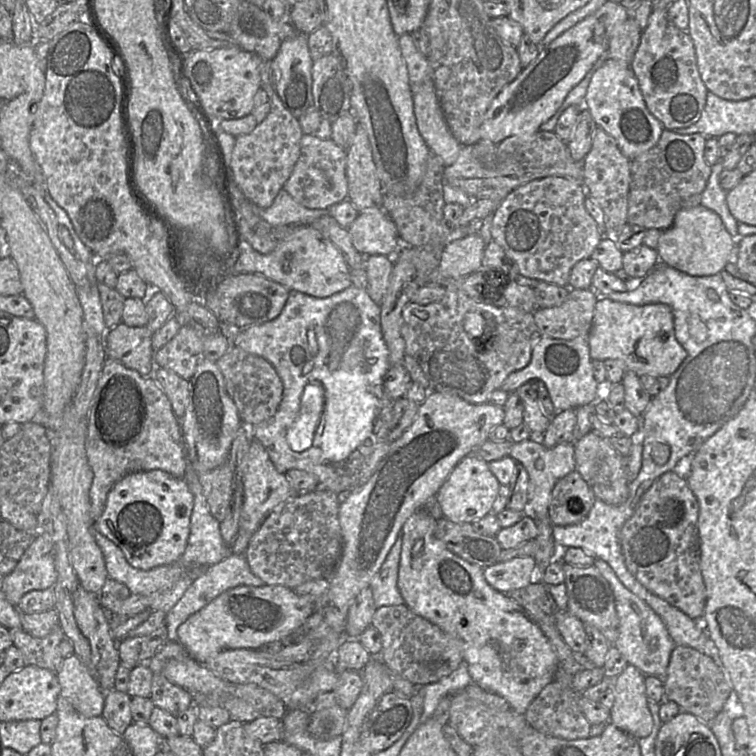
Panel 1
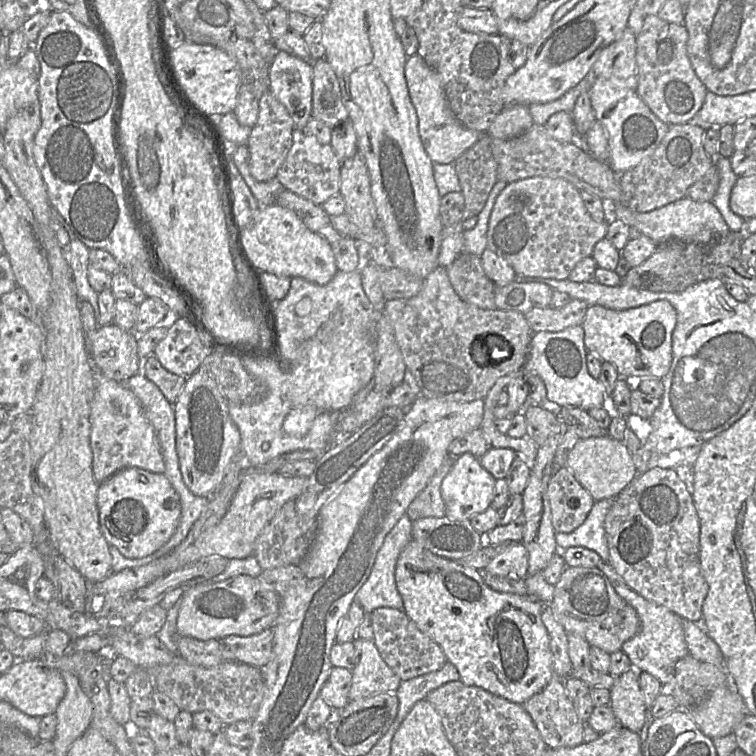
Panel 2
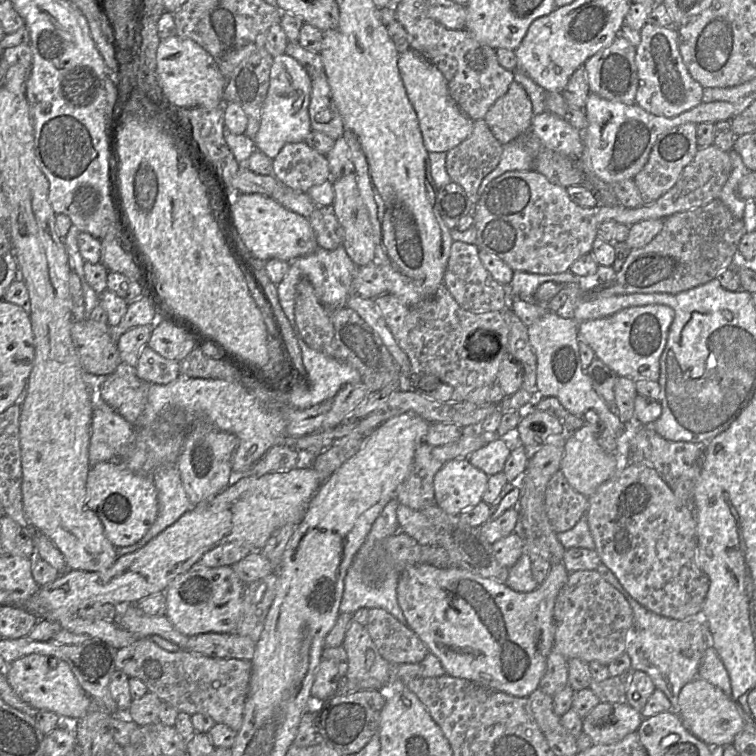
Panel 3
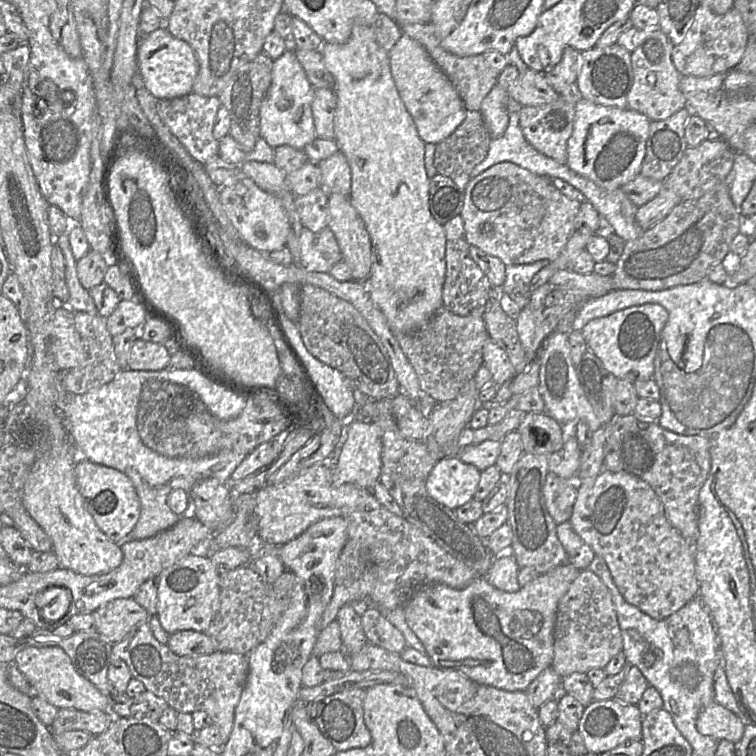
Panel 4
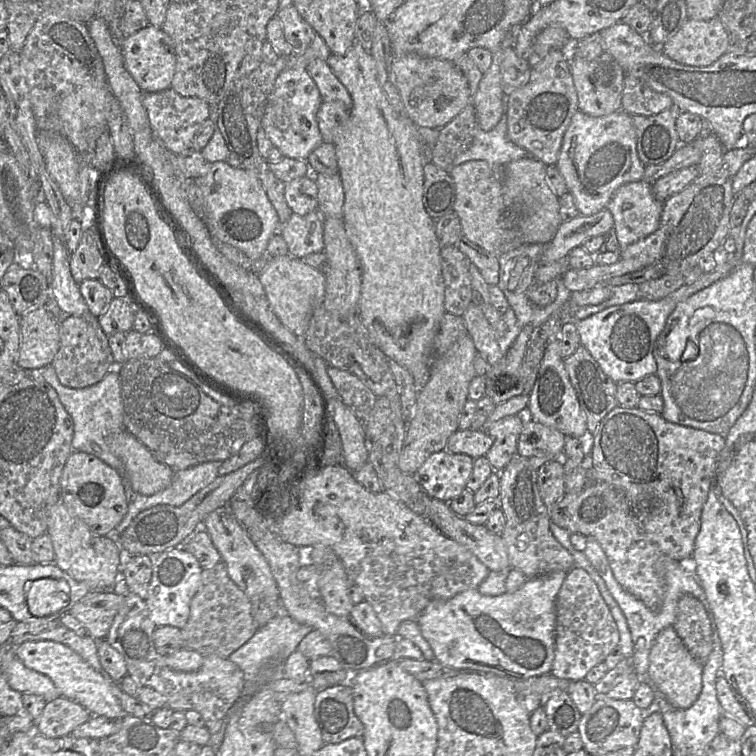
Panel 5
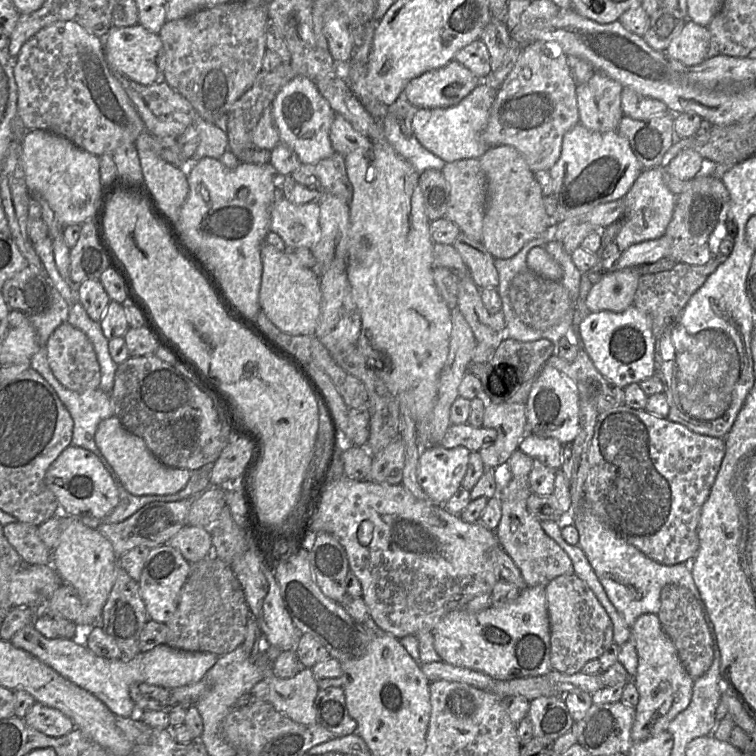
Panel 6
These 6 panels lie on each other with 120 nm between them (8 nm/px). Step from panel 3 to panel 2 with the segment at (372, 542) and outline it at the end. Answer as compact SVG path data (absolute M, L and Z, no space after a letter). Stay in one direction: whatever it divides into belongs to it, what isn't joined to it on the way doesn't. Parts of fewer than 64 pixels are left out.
M406 514L403 515L378 551L368 579L354 598L365 613L380 607L404 611L404 603L396 587L395 569L401 552L412 540L412 522Z

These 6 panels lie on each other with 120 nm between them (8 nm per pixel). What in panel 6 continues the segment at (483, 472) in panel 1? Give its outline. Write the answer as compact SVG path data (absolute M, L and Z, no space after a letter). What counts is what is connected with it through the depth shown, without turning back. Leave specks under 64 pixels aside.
M441 445L422 449L417 464L417 479L433 503L444 505L462 487L461 483L466 474L470 452L464 447L445 448Z

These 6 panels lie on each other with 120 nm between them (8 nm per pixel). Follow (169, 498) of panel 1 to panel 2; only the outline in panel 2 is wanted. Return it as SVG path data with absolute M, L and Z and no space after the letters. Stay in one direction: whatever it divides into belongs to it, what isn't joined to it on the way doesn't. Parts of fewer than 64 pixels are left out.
M138 467L122 469L98 485L97 507L104 538L129 559L160 549L176 531L181 516L180 498L164 473Z

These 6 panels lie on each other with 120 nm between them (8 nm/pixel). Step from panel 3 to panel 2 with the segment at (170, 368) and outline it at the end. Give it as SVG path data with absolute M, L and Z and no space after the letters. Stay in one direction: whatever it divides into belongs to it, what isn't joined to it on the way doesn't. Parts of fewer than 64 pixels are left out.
M154 354L144 362L145 376L155 383L167 400L174 404L181 393L188 377L177 375L166 369Z

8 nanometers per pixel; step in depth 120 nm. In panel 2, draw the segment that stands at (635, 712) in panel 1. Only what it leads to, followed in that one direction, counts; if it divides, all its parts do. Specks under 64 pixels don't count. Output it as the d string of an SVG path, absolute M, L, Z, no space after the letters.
M634 667L617 677L610 690L610 707L619 725L639 733L645 723L646 705L639 684L639 671Z

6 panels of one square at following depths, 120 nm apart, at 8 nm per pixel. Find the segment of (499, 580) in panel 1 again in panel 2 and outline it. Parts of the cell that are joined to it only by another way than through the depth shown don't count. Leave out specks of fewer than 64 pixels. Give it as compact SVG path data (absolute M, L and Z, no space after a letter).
M515 542L494 557L485 567L489 574L501 578L525 579L528 575L528 553L522 542Z

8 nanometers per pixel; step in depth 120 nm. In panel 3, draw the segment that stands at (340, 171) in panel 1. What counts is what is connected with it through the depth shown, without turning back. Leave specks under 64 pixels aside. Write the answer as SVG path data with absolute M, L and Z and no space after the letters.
M305 141L285 144L272 159L272 169L278 182L303 193L331 179L325 155Z

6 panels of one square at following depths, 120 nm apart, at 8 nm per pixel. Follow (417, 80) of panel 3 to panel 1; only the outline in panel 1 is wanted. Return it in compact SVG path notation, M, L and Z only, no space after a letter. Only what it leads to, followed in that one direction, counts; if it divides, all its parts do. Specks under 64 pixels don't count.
M429 79L423 82L422 85L419 85L419 90L412 92L412 96L416 124L429 150L443 160L445 167L453 164L463 146L450 131L436 93L433 79Z

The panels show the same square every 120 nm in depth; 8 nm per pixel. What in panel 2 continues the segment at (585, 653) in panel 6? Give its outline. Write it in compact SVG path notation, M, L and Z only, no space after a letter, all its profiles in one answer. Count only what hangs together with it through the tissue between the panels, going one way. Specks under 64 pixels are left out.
M566 566L554 585L554 596L549 606L567 634L579 635L590 646L598 647L610 655L620 651L622 645L640 629L636 610L616 593L606 575L596 567Z

